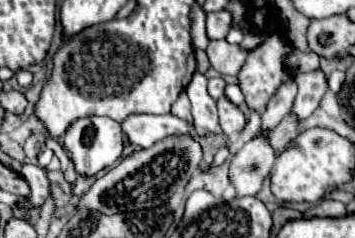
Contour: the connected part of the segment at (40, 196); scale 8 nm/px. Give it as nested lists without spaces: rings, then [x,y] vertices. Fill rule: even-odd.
[[[26,163],[26,165],[22,165],[20,175],[30,185],[30,195],[24,197],[18,203],[18,207],[22,207],[22,209],[40,209],[46,203],[48,195],[50,195],[50,191],[48,191],[50,189],[50,181],[48,181],[44,169],[40,169],[38,165]]]

